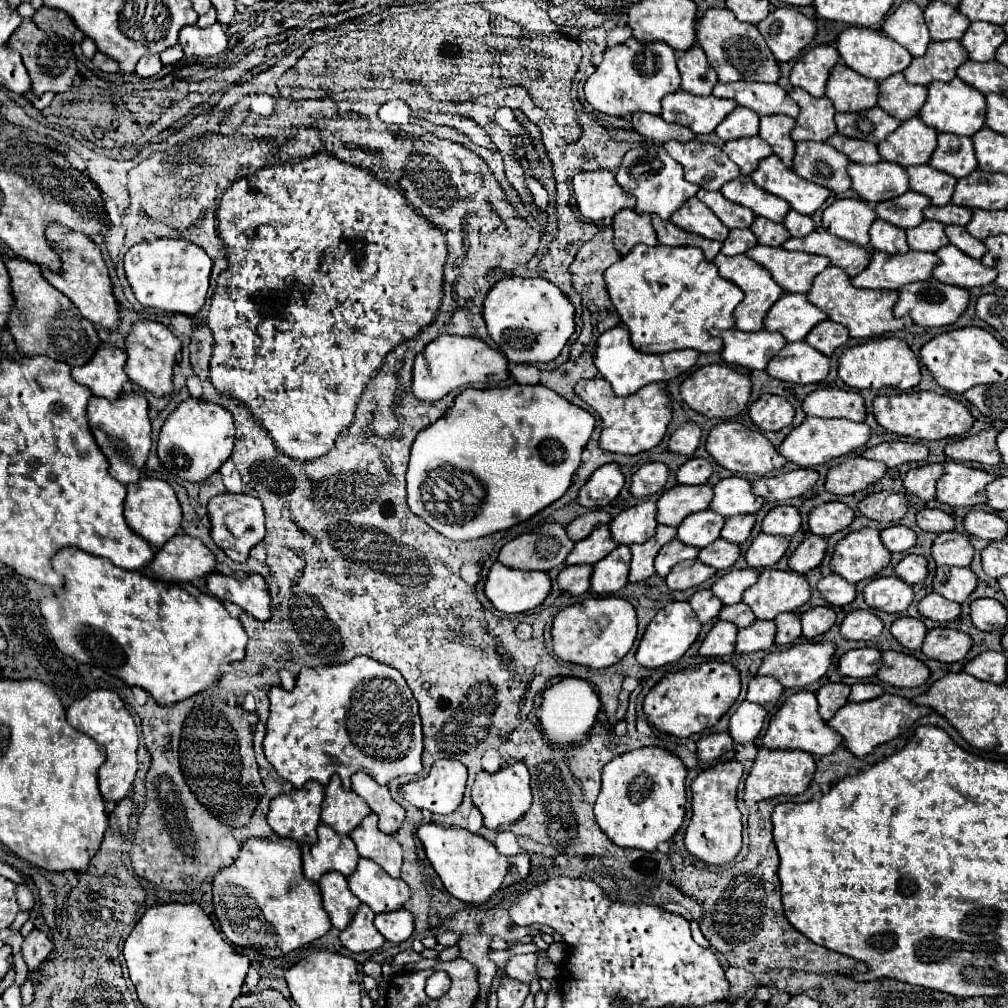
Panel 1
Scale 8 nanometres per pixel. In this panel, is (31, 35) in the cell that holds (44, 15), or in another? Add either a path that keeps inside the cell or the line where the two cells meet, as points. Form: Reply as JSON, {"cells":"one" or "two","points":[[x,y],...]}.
{"cells":"two","points":[[33,19],[35,21],[35,24],[41,30],[57,33],[58,35],[61,35],[64,39],[67,39],[69,42],[74,43]]}

